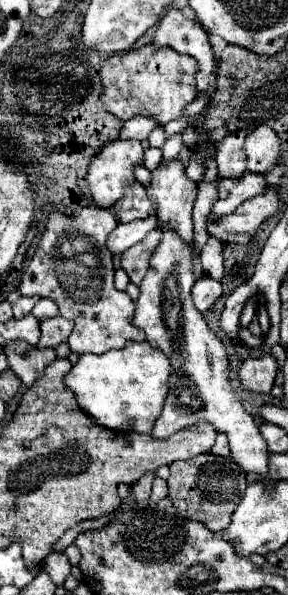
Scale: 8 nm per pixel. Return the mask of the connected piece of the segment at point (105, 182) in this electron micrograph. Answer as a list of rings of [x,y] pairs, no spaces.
[[[112,141],[112,143],[106,143],[96,155],[94,159],[90,161],[90,167],[88,167],[88,175],[86,175],[86,181],[88,181],[88,189],[92,193],[92,201],[98,205],[98,207],[112,207],[120,195],[122,195],[122,189],[128,187],[128,183],[134,183],[136,177],[134,177],[134,169],[136,165],[144,165],[144,149],[140,145],[140,141]]]

